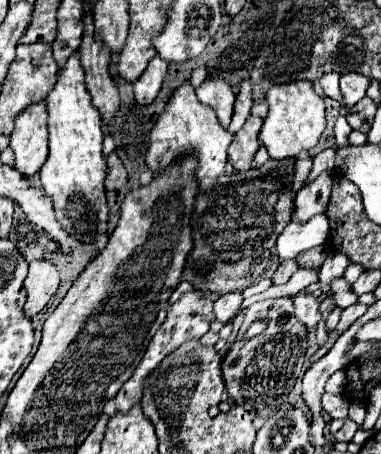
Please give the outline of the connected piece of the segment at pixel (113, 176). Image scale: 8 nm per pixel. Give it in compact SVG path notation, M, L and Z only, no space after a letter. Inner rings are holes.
M113 152L107 156L107 178L105 178L105 188L107 190L121 190L127 184L127 170L119 156Z

